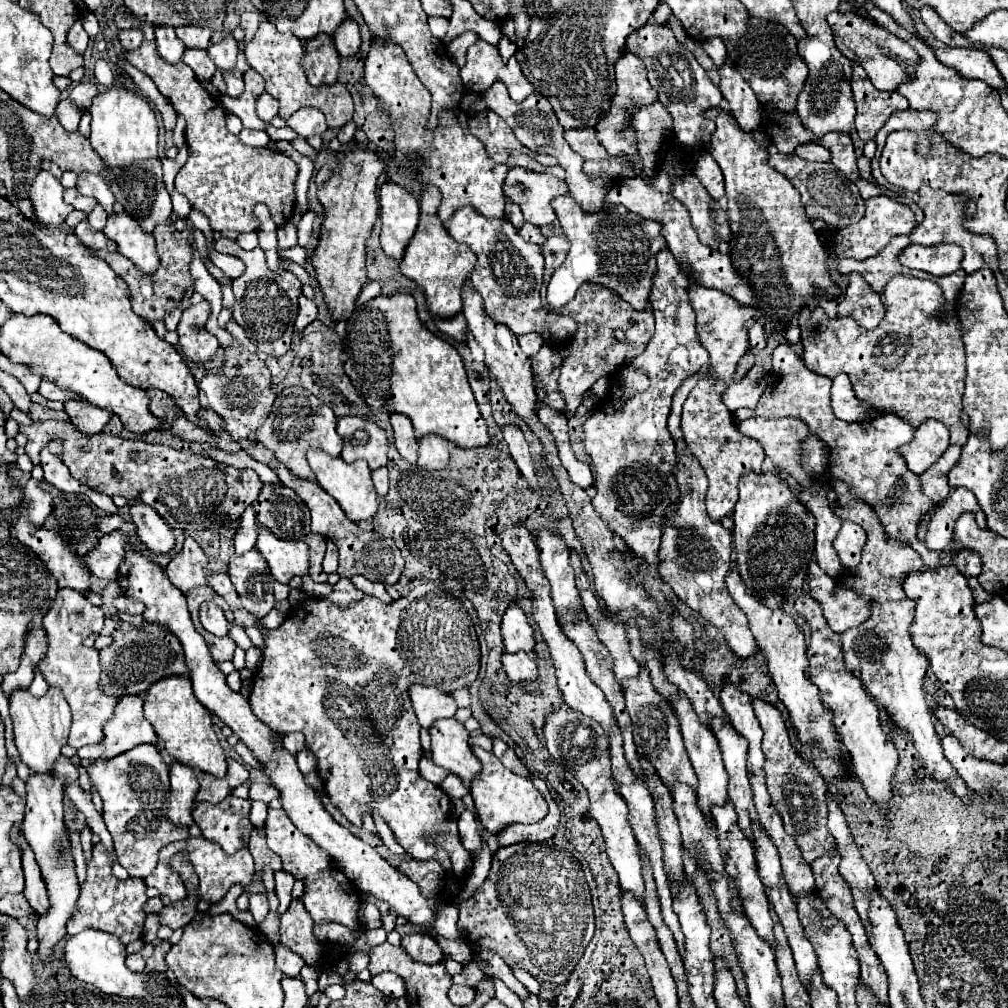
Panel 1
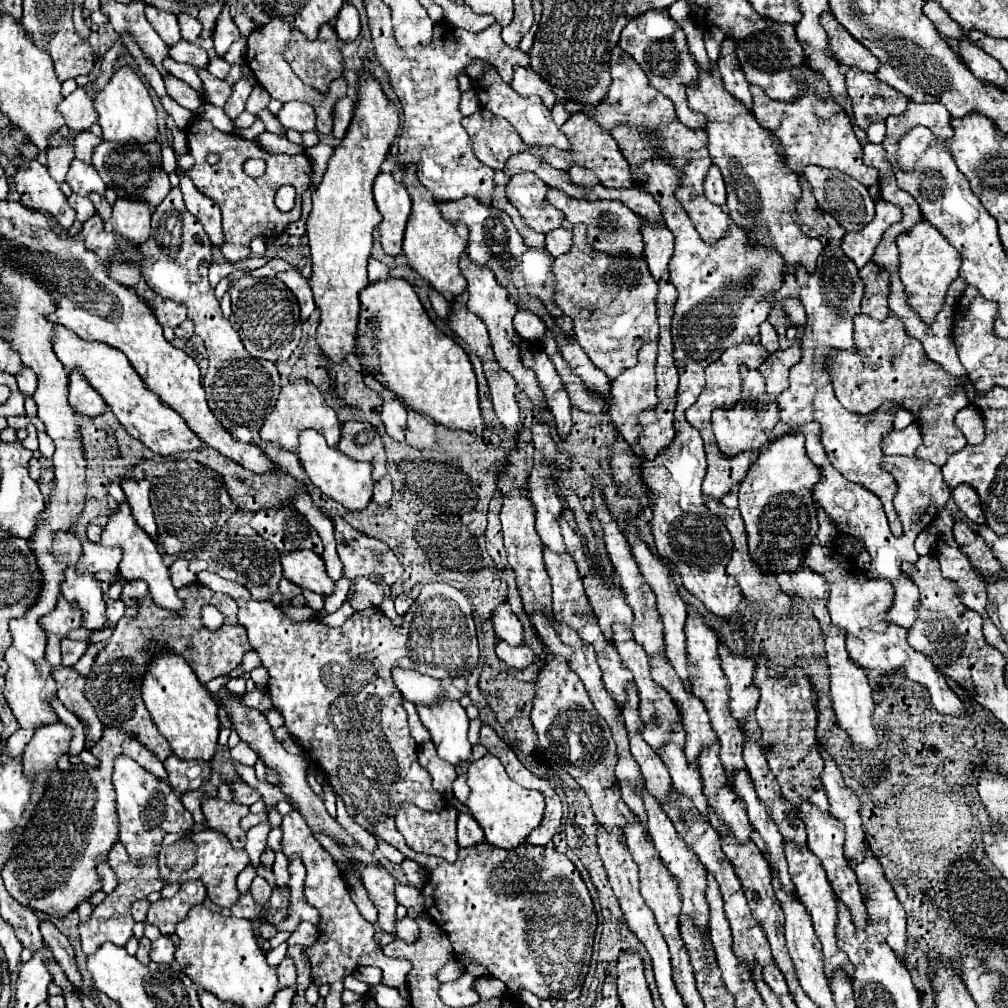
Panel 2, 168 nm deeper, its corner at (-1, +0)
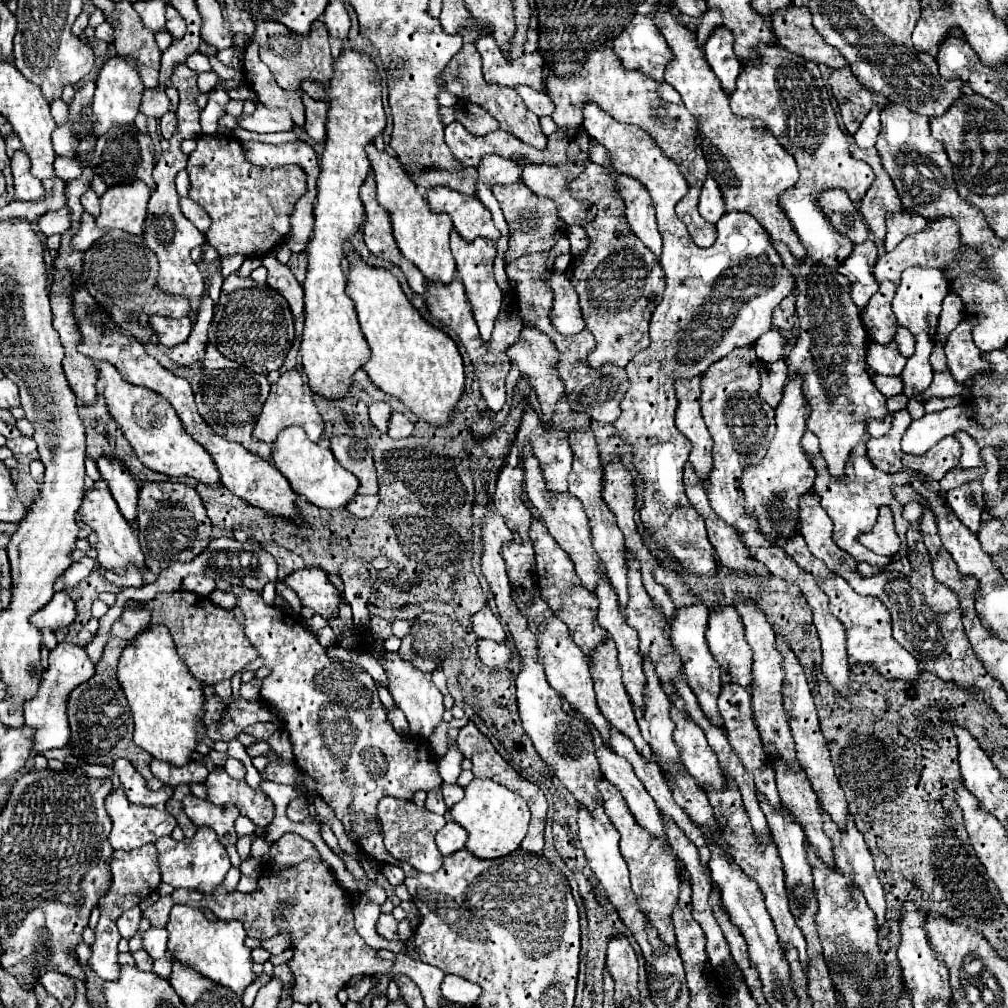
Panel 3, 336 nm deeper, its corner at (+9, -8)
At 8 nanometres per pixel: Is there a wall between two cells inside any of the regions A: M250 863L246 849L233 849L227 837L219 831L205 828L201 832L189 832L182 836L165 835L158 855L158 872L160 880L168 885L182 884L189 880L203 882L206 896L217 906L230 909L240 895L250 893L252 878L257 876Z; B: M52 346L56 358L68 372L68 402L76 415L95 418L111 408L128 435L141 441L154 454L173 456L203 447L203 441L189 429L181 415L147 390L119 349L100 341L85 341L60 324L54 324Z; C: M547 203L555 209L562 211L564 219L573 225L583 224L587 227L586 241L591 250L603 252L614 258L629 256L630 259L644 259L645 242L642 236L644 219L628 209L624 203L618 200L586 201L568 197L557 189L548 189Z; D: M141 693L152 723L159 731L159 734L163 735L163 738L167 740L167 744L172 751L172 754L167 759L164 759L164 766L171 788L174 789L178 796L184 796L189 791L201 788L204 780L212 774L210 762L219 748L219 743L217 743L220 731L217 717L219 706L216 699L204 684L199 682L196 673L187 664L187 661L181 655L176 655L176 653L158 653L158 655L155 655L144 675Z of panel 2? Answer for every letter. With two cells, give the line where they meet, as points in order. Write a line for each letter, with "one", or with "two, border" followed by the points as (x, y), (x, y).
A: two, border (249, 863), (235, 879), (236, 890), (240, 894)
B: two, border (68, 373), (71, 370), (77, 370), (108, 407)
C: one
D: two, border (172, 754), (185, 760), (202, 759), (209, 762)

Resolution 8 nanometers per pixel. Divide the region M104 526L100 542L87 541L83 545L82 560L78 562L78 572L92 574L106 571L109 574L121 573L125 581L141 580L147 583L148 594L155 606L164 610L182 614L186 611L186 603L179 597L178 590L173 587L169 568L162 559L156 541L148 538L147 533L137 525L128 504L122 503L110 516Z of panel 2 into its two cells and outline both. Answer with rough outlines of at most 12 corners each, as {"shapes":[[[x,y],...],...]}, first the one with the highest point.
{"shapes":[[[122,503],[100,542],[123,550],[118,572],[147,583],[155,606],[182,614],[156,541]],[[87,541],[78,572],[116,574],[123,550]]]}

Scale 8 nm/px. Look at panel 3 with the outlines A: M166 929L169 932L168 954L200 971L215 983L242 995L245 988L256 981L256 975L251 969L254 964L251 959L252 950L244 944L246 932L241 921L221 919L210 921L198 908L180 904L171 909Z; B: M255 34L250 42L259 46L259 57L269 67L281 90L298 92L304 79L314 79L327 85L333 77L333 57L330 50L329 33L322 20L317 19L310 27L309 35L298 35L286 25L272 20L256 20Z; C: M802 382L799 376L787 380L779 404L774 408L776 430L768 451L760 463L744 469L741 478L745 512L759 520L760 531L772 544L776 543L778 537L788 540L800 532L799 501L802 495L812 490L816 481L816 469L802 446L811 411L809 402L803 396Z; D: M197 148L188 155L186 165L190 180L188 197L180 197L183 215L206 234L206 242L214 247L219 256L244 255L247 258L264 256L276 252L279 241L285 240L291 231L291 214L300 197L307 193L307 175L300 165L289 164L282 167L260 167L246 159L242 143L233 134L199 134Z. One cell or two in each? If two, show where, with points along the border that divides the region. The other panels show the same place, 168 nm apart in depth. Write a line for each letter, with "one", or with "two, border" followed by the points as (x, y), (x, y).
A: one
B: one
C: one
D: two, border (188, 197), (192, 198), (208, 214), (210, 224), (206, 233)

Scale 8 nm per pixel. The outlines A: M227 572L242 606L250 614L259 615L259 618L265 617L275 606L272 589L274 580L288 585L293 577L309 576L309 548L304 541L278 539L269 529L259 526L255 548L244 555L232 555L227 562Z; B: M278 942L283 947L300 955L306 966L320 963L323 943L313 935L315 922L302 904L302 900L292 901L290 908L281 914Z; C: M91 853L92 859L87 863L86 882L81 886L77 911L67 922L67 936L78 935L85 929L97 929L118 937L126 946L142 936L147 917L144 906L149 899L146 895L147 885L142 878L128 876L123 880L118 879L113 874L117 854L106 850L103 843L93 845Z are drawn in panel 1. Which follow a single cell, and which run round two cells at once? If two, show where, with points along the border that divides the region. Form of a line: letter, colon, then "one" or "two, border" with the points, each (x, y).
A: two, border (255, 547), (265, 559), (266, 565), (275, 579)
B: one
C: one

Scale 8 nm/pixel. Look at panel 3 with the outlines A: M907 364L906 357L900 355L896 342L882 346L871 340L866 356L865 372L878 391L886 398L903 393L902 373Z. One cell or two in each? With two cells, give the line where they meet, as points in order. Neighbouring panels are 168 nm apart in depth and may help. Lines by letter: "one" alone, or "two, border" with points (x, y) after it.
A: two, border (866, 364), (878, 373), (899, 376)

